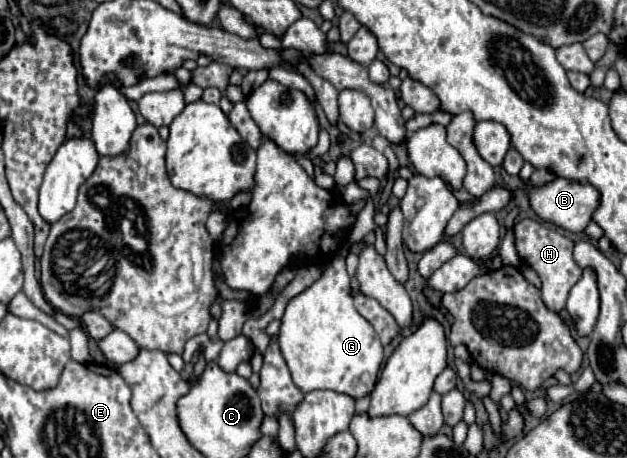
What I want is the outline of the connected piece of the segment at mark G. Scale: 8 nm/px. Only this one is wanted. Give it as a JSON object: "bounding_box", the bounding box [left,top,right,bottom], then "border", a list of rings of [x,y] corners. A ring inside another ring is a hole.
{"bounding_box":[277,258,383,398],"border":[[[337,258],[321,278],[289,300],[277,334],[293,382],[303,390],[335,390],[361,398],[371,394],[383,362],[383,344],[373,326],[355,310],[345,260]]]}

